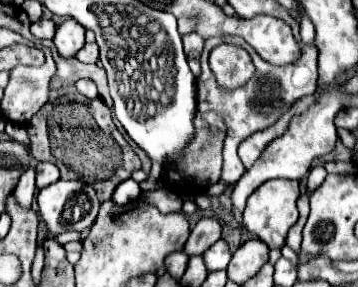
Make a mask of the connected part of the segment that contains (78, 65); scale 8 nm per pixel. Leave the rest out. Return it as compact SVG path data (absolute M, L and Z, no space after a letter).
M41 40L39 42L42 46L51 49L57 67L57 72L51 78L51 84L49 84L51 90L67 88L67 86L75 84L79 78L91 78L99 88L99 96L105 100L107 106L111 106L111 96L109 96L109 90L107 90L107 78L105 78L103 68L99 68L95 64L83 64L77 58L61 58L52 40Z

